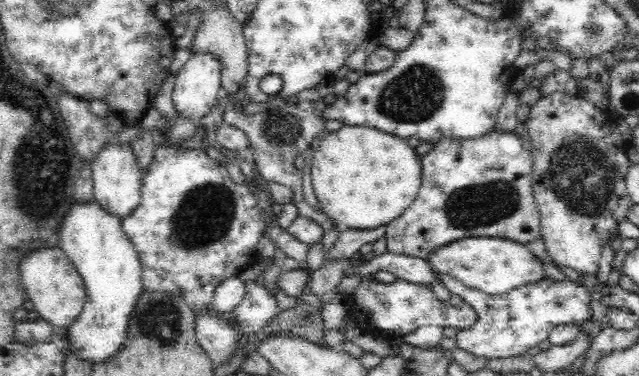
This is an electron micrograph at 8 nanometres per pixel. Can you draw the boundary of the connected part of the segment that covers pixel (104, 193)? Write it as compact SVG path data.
M106 145L100 149L98 157L92 161L92 181L94 181L94 201L102 211L116 219L126 219L142 199L142 171L136 163L132 145Z

